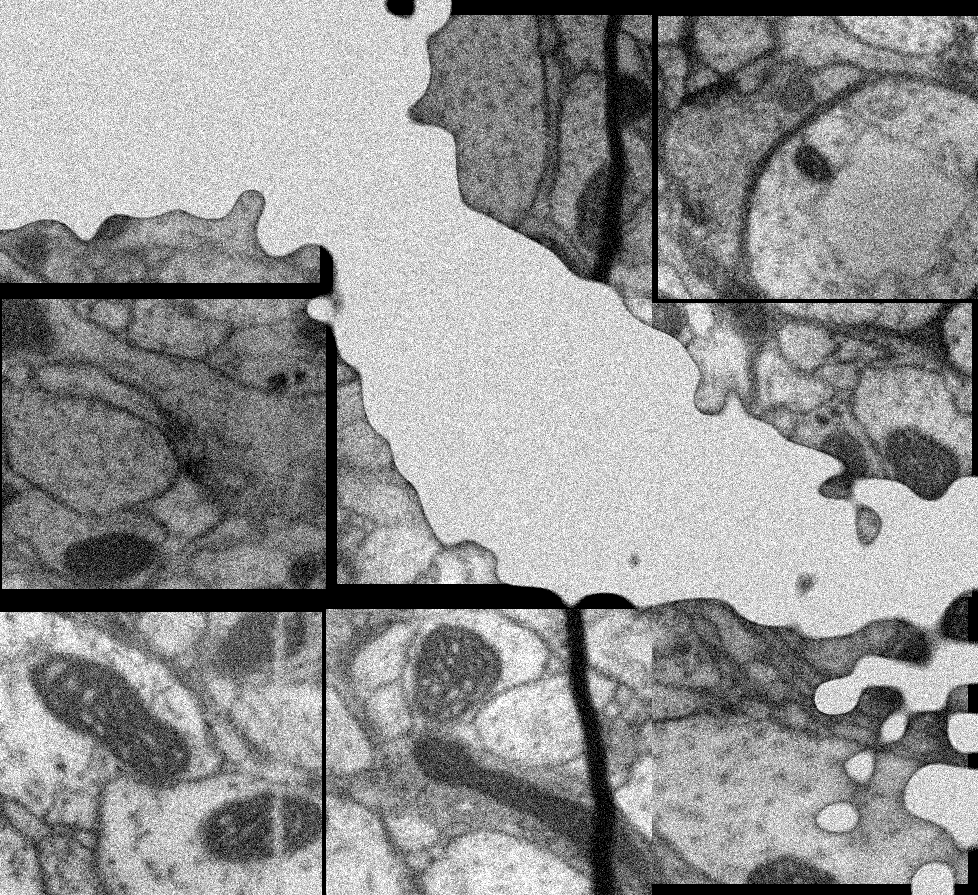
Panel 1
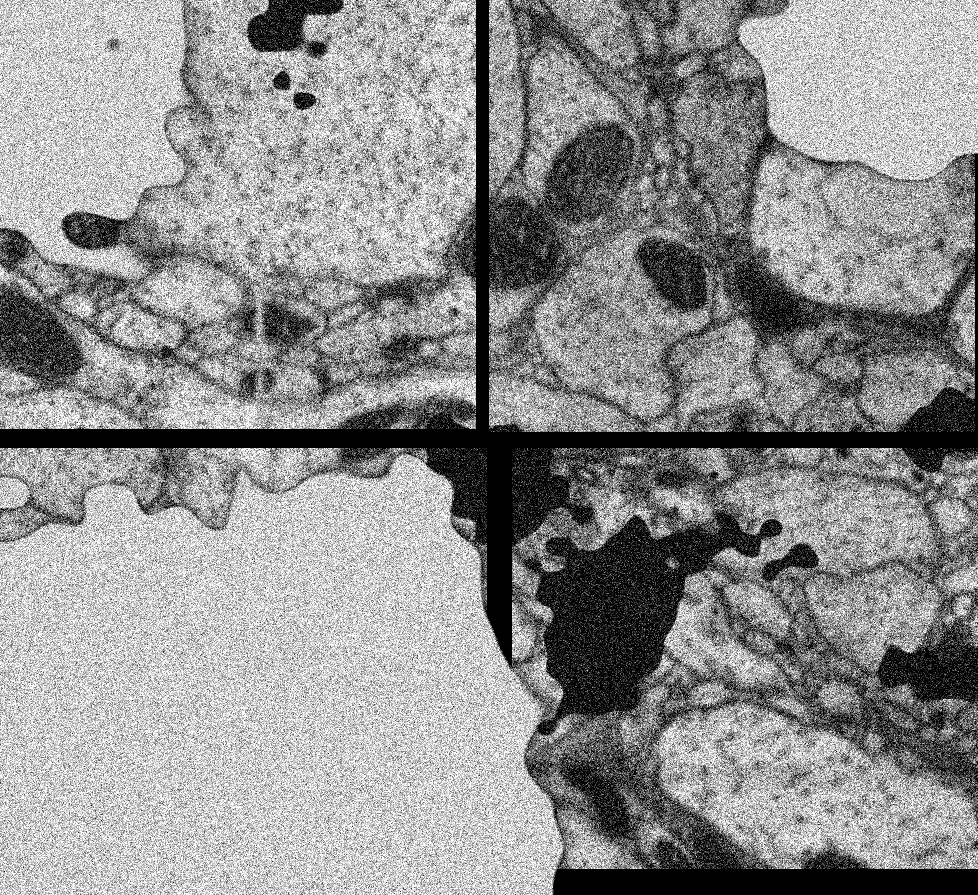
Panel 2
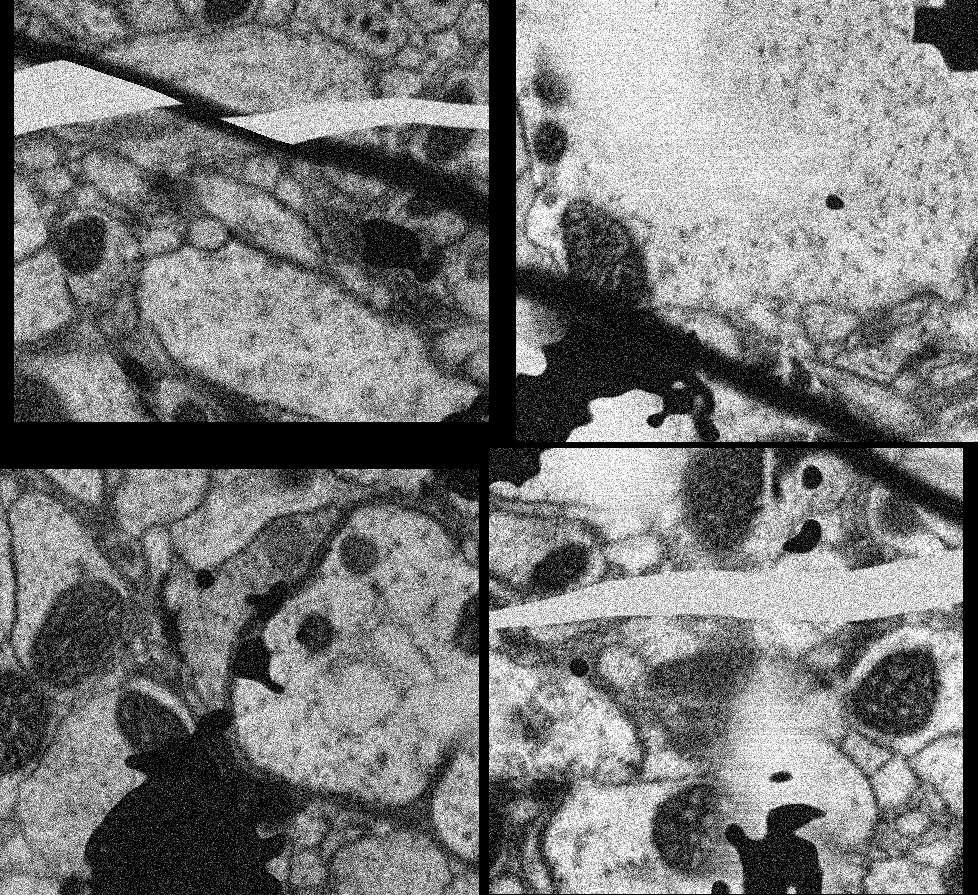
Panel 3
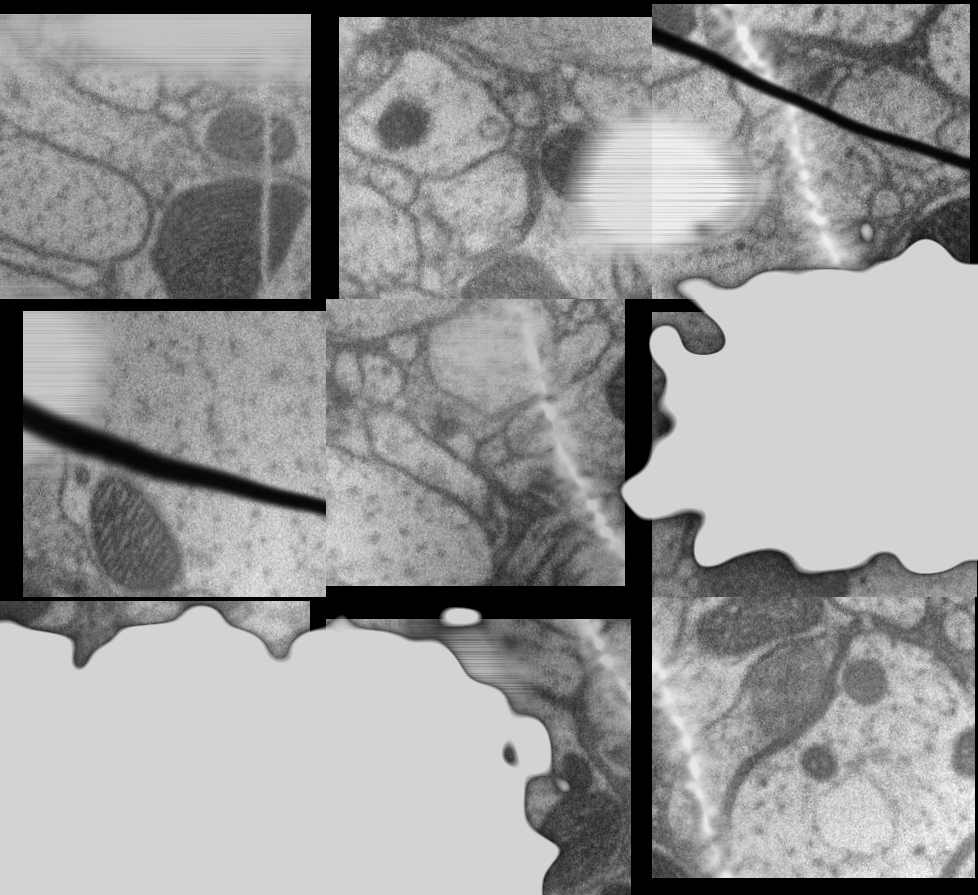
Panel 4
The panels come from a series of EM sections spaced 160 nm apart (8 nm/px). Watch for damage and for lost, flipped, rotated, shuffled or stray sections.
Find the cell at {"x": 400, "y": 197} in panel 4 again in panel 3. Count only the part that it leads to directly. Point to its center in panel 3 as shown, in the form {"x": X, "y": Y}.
{"x": 871, "y": 756}

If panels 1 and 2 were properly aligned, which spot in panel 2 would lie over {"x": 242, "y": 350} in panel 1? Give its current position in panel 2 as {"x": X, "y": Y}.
{"x": 214, "y": 339}

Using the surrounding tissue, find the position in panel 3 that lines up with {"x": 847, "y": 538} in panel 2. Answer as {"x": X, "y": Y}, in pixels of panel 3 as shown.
{"x": 324, "y": 89}

